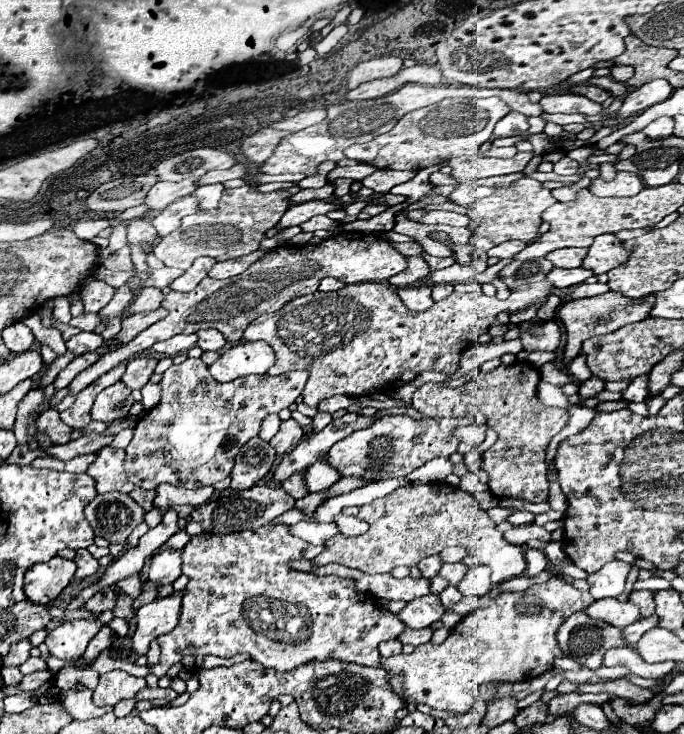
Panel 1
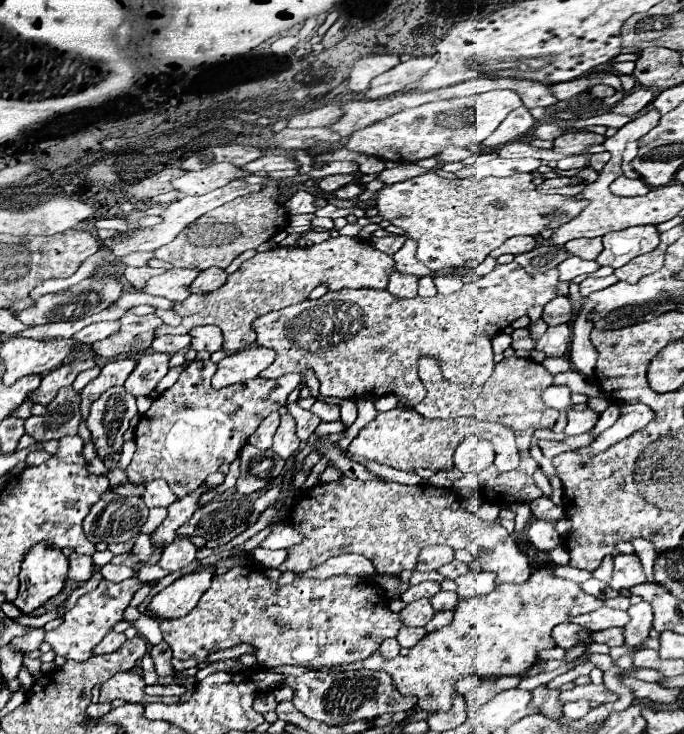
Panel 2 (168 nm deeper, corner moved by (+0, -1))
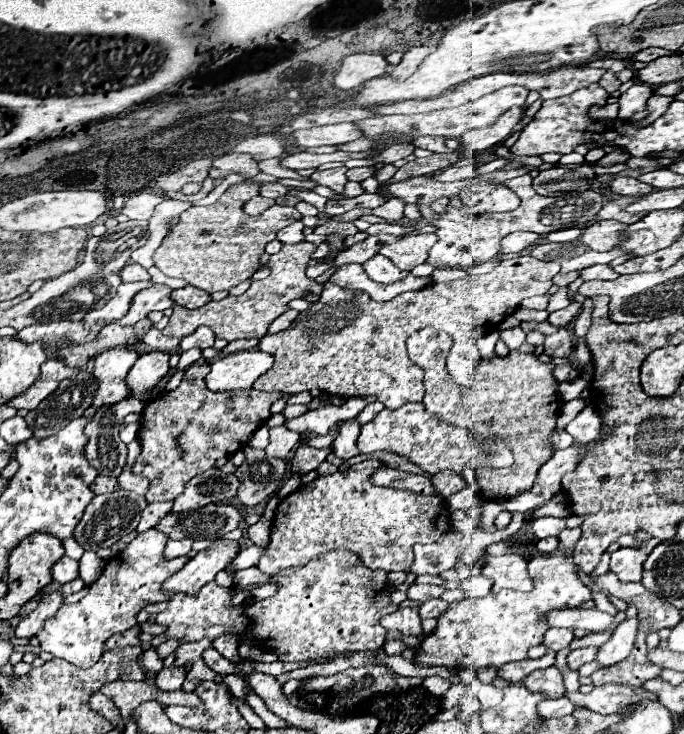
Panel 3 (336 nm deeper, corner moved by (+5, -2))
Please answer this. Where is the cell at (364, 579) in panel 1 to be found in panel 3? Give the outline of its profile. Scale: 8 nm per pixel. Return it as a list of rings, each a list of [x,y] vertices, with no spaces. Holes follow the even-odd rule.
[[[412,584],[408,588],[408,598],[410,600],[418,600],[418,602],[426,602],[432,598],[440,598],[444,594],[442,586],[422,586],[422,584]]]

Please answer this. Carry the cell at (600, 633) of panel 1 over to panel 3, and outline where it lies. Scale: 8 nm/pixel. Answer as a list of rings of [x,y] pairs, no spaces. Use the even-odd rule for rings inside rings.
[[[550,628],[550,630],[544,634],[542,644],[544,644],[546,648],[558,652],[558,650],[566,648],[566,646],[572,642],[572,638],[574,638],[574,634],[572,634],[570,630],[566,630],[566,628]]]

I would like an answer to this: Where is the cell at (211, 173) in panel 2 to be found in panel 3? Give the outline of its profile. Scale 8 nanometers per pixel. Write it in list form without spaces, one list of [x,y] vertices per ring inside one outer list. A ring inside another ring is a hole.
[[[236,152],[216,158],[212,168],[210,168],[212,178],[226,178],[230,172],[236,172],[240,176],[252,178],[252,176],[256,176],[260,172],[260,168],[258,168],[258,162],[254,162],[252,156],[236,154]]]

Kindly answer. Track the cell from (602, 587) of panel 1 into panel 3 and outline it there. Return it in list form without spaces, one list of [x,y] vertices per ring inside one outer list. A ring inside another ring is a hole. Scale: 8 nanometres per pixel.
[[[638,546],[634,548],[620,548],[612,552],[610,570],[620,578],[620,582],[640,582],[642,580],[642,564],[648,554],[640,552]]]

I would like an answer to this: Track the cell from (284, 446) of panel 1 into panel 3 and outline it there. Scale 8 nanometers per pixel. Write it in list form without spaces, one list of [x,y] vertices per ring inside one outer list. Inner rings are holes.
[[[286,426],[270,428],[270,444],[266,448],[266,454],[270,458],[288,458],[288,454],[296,448],[300,442],[300,434],[288,430]]]

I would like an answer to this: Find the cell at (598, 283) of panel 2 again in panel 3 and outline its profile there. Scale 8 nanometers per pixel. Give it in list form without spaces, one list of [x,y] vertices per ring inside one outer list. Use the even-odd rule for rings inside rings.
[[[590,266],[586,270],[582,270],[580,274],[584,280],[614,280],[618,278],[620,274],[614,272],[614,268],[610,266]]]

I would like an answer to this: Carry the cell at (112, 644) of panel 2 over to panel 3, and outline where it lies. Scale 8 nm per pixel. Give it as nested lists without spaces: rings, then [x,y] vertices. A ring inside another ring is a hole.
[[[136,624],[134,628],[130,628],[130,630],[126,630],[126,632],[120,632],[120,634],[114,634],[108,642],[106,642],[106,648],[104,650],[108,650],[108,648],[118,648],[118,646],[140,646],[142,644],[142,640],[140,640],[140,626]]]

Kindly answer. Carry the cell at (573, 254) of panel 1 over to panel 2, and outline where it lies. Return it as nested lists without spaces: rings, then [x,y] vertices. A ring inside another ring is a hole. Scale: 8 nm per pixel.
[[[595,237],[595,239],[575,239],[571,243],[565,243],[563,249],[569,255],[589,261],[589,259],[595,259],[603,251],[603,245],[601,245],[601,237]]]

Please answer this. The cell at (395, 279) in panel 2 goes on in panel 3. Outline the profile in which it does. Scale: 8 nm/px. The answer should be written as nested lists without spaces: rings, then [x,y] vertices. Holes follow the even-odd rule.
[[[380,254],[372,256],[370,260],[366,260],[366,262],[362,264],[362,268],[364,268],[364,272],[366,272],[372,280],[382,282],[382,284],[392,284],[392,282],[398,282],[398,280],[402,280],[404,276],[408,276],[408,272],[400,270],[400,268],[394,266],[390,260],[386,260],[386,256],[380,256]]]

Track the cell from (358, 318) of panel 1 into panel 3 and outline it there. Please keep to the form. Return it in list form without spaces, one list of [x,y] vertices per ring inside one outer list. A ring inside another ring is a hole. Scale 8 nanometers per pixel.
[[[534,256],[506,258],[486,276],[466,276],[452,282],[434,282],[426,288],[402,292],[390,302],[374,302],[358,290],[346,290],[326,282],[320,300],[292,322],[288,330],[266,334],[258,350],[274,356],[274,366],[256,382],[256,390],[296,394],[320,388],[330,396],[378,396],[386,408],[400,408],[408,402],[422,402],[425,394],[424,372],[410,362],[406,338],[426,326],[436,326],[452,334],[454,346],[448,356],[448,370],[454,382],[470,386],[476,376],[480,352],[476,340],[480,334],[494,330],[510,316],[522,298],[546,294],[560,264],[544,262]]]

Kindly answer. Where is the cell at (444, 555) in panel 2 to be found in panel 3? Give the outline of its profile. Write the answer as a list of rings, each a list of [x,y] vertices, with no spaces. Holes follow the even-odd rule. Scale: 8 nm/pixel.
[[[448,532],[442,540],[434,544],[414,544],[414,574],[442,574],[454,568],[460,552],[462,552],[462,534]]]

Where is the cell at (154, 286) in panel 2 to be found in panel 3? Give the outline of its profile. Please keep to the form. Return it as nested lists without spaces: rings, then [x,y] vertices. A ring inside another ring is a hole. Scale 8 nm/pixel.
[[[154,284],[152,288],[146,288],[142,292],[136,294],[134,302],[130,304],[130,310],[126,316],[122,316],[120,320],[116,320],[116,324],[124,324],[124,326],[132,326],[138,320],[146,318],[150,312],[154,310],[166,310],[172,308],[174,302],[170,300],[170,288],[162,286],[162,284]]]

